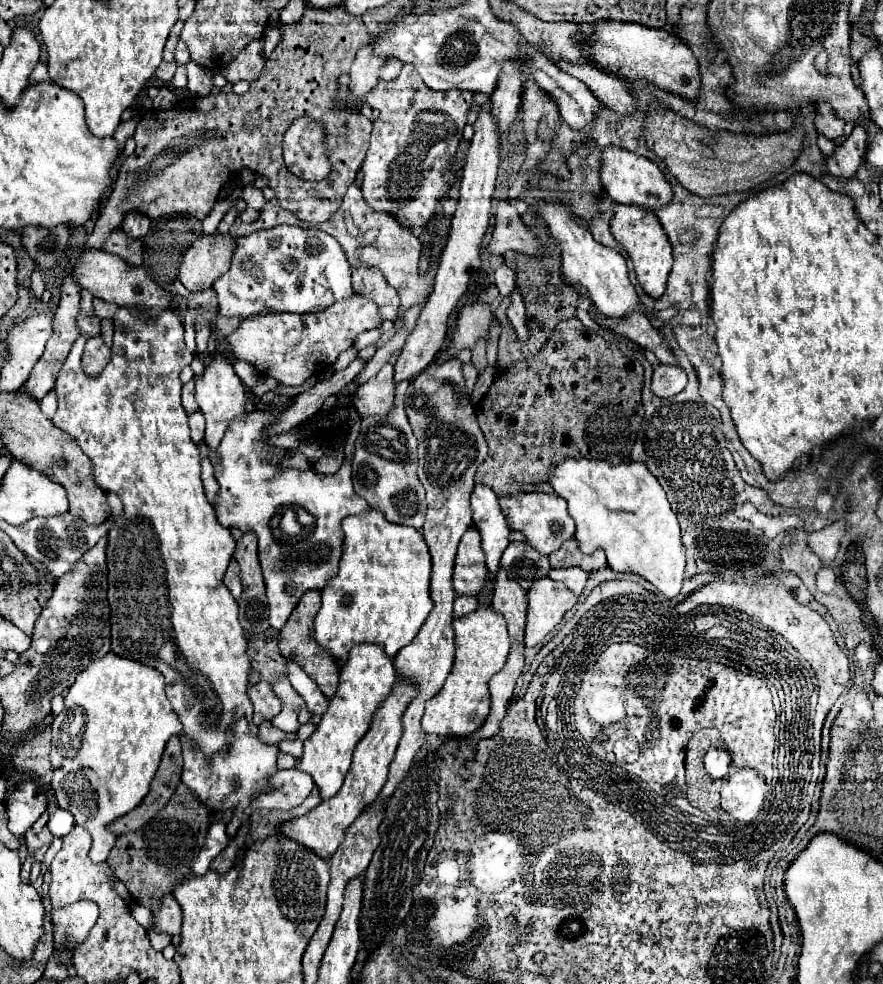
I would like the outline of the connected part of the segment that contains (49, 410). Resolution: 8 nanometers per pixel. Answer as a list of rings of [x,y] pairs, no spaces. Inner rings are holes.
[[[50,391],[42,401],[40,401],[40,411],[48,417],[48,419],[52,419],[54,417],[54,413],[56,413],[56,395],[54,395],[54,391]]]

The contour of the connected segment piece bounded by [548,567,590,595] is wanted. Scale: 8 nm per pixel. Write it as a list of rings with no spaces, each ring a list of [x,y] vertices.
[[[568,567],[568,569],[552,569],[548,577],[554,581],[562,581],[570,591],[574,591],[574,595],[580,595],[590,573],[584,571],[582,567]]]

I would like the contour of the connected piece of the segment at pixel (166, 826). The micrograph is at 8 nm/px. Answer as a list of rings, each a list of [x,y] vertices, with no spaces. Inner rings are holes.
[[[184,783],[178,785],[170,799],[172,801],[168,801],[168,805],[160,809],[158,815],[144,827],[120,835],[108,855],[108,865],[112,867],[114,875],[128,887],[132,899],[148,909],[156,909],[162,895],[172,893],[172,889],[186,875],[192,875],[188,867],[196,857],[196,851],[200,851],[204,845],[204,835],[208,831],[210,813],[204,809],[204,805],[198,803],[198,799]]]

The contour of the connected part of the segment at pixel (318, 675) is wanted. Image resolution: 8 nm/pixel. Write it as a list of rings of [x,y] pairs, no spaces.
[[[310,589],[302,595],[300,603],[296,605],[296,611],[292,611],[288,623],[280,629],[280,653],[288,659],[294,659],[302,665],[302,669],[316,681],[316,685],[320,687],[320,691],[326,695],[326,697],[332,697],[336,693],[336,687],[338,687],[338,663],[336,659],[322,647],[316,643],[316,639],[312,637],[314,633],[314,617],[320,609],[320,591],[318,589]]]

